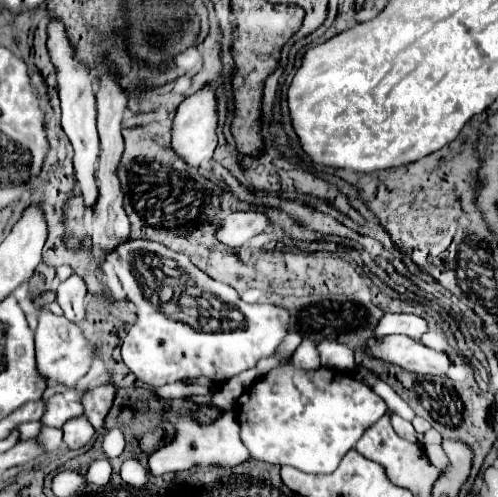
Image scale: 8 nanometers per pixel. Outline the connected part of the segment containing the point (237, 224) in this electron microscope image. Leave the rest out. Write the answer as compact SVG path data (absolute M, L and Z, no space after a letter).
M233 211L217 229L217 239L225 245L239 247L271 227L271 219L261 211Z

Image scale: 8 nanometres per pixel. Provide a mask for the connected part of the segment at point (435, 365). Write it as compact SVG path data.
M387 335L369 347L369 355L389 361L411 373L445 375L451 361L445 353L433 351L407 335Z

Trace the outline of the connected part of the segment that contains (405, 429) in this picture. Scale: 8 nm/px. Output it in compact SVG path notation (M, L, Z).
M393 413L393 429L403 437L403 439L407 439L407 441L411 441L411 443L417 443L419 447L423 447L423 435L419 435L415 429L413 429L413 425L409 423L409 421L405 421L405 419L401 419L397 413Z

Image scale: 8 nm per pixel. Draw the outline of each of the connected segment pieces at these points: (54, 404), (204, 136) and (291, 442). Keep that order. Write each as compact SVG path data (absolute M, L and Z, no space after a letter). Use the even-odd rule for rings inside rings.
M55 395L49 401L47 411L45 411L45 415L43 415L41 421L45 423L45 427L63 427L73 417L83 417L83 407L77 401L71 403L65 397Z
M211 85L201 87L197 93L187 97L175 115L173 121L173 151L183 157L189 165L201 165L205 159L213 157L213 151L217 147L217 95Z
M291 357L281 359L281 363L275 365L269 373L255 379L255 383L243 391L235 403L237 421L241 423L241 441L249 449L251 457L273 465L293 465L305 473L333 473L343 455L361 439L365 427L373 425L373 421L379 421L385 411L385 401L351 373L347 375L327 367L305 371L295 367Z

